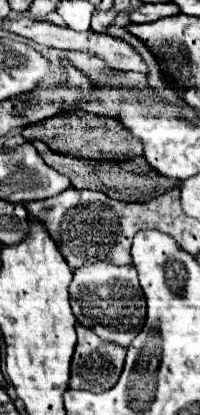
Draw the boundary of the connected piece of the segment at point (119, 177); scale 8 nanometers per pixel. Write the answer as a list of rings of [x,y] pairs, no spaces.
[[[32,142],[34,148],[38,150],[38,154],[42,156],[42,160],[54,168],[56,172],[68,176],[72,180],[74,188],[88,188],[88,190],[98,190],[104,192],[110,198],[116,200],[124,200],[124,202],[146,202],[150,198],[154,198],[158,192],[168,192],[174,186],[180,186],[180,182],[176,184],[170,178],[158,176],[156,170],[152,170],[146,160],[142,156],[134,156],[132,160],[126,162],[94,162],[94,160],[86,160],[86,158],[74,158],[74,156],[64,156],[64,154],[54,154],[44,142]]]

